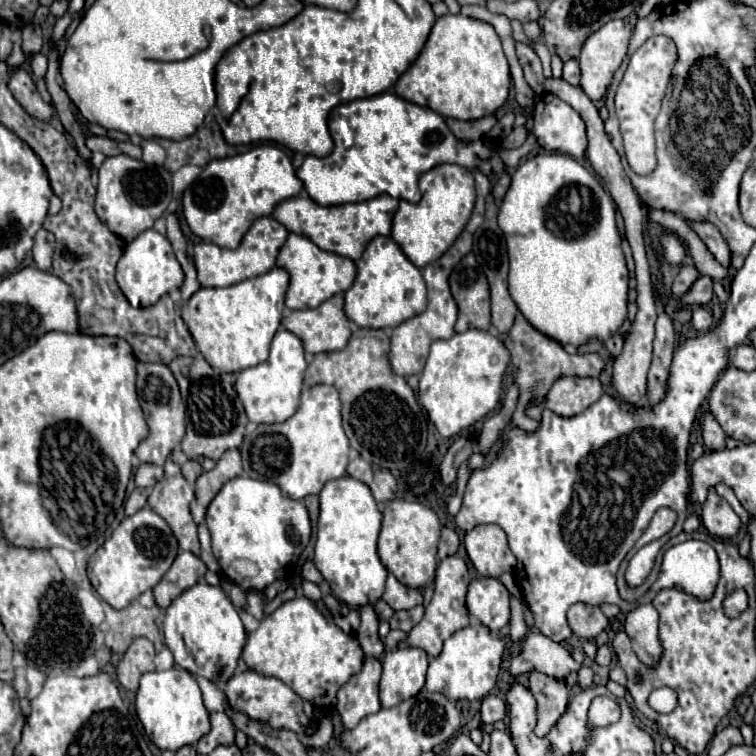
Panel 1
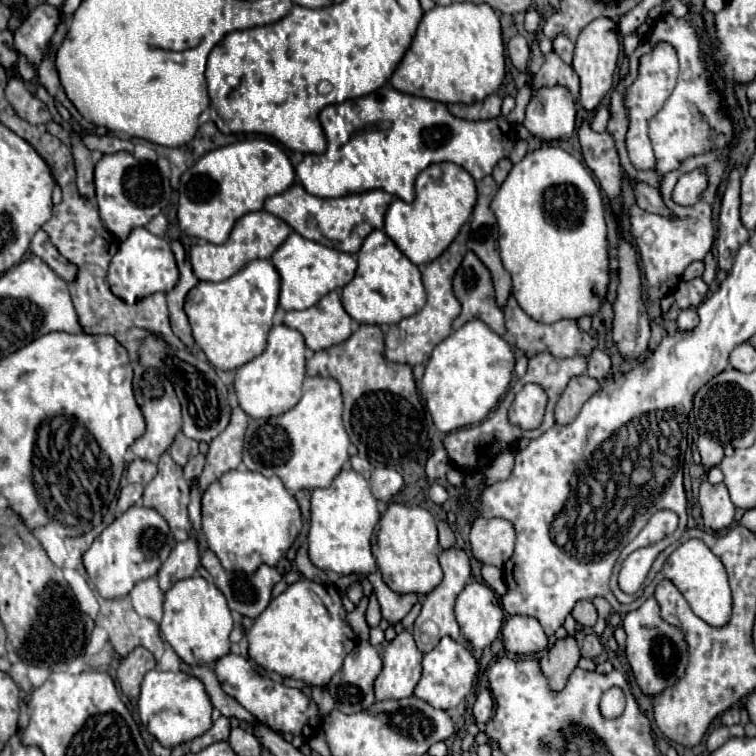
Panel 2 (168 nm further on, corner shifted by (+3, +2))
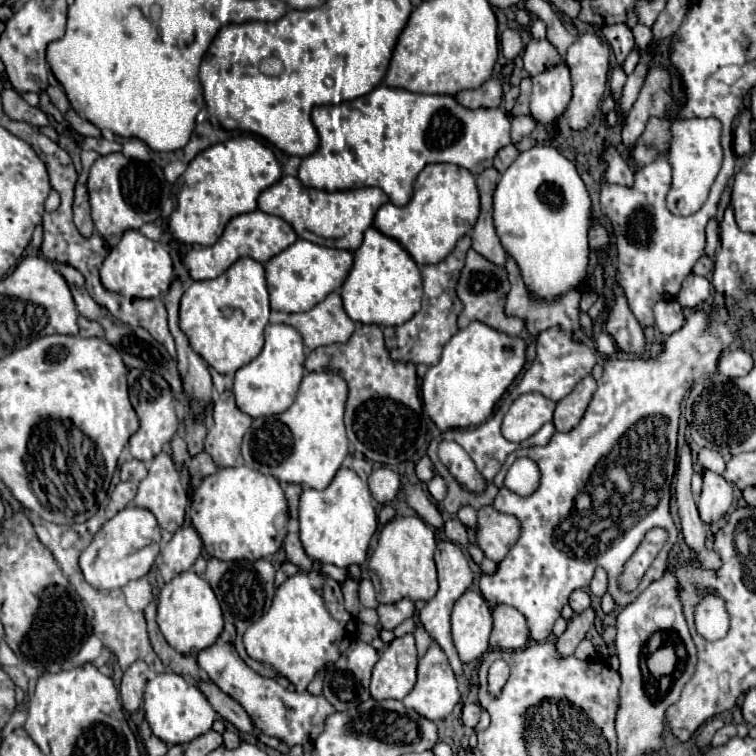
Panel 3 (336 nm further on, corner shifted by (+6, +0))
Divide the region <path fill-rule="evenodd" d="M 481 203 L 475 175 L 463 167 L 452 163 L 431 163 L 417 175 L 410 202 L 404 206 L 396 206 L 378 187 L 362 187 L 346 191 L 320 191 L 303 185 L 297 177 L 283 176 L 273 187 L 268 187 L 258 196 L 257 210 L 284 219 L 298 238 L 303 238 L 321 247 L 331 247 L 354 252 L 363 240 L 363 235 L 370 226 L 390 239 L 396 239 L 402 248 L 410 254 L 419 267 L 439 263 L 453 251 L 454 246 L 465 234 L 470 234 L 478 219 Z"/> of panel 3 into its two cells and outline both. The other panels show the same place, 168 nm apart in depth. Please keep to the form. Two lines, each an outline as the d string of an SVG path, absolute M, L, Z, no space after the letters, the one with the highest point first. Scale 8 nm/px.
M431 163L417 175L410 202L404 206L396 206L387 202L381 205L374 216L373 226L390 239L396 239L402 248L410 254L419 267L439 263L453 251L454 246L465 234L470 234L478 219L481 203L475 175L463 167L452 163Z
M283 176L273 187L268 187L258 196L257 210L284 219L298 238L303 238L321 247L331 247L354 252L363 240L363 235L373 226L374 216L389 198L378 187L362 187L346 191L320 191L303 185L297 177Z

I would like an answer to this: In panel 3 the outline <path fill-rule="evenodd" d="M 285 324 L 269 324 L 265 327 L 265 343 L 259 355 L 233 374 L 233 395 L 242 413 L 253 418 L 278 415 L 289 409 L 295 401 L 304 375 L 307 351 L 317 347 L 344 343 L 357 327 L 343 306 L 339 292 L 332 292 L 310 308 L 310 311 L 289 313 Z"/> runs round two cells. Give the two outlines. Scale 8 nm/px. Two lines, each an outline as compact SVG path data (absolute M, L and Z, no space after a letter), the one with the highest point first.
M339 292L329 293L310 311L289 313L287 318L285 325L298 331L308 352L317 347L348 341L357 327L346 314Z
M269 324L264 330L265 343L259 355L233 374L233 395L242 413L253 418L278 415L295 401L304 375L307 351L302 337L290 325Z

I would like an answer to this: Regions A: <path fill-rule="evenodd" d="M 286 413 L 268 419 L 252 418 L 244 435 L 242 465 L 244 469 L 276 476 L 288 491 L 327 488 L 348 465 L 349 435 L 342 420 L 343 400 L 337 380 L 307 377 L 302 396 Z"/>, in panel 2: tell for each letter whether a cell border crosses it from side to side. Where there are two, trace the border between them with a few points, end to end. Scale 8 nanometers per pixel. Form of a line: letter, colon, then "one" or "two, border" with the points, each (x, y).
A: one

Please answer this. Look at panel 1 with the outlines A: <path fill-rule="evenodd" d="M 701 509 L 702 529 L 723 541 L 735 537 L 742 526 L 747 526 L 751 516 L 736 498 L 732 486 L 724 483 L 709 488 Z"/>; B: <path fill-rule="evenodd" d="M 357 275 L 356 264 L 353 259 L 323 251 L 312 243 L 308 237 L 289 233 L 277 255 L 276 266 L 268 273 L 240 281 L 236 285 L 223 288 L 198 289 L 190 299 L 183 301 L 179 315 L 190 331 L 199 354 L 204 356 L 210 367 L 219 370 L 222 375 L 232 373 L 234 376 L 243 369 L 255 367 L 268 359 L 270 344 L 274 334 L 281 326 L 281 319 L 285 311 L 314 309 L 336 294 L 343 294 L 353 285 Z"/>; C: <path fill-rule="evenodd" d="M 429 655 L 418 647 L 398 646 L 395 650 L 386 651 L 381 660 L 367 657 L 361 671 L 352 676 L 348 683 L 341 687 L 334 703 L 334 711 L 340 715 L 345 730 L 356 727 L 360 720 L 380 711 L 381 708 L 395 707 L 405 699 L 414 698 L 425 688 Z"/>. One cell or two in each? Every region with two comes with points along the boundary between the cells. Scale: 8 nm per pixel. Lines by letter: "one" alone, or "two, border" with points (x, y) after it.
A: two, border (714, 487), (714, 490), (731, 506), (743, 525)
B: two, border (276, 266), (279, 266), (288, 274), (288, 285), (284, 296), (284, 307), (286, 310)
C: two, border (381, 660), (382, 670), (378, 681), (378, 699), (381, 707)

